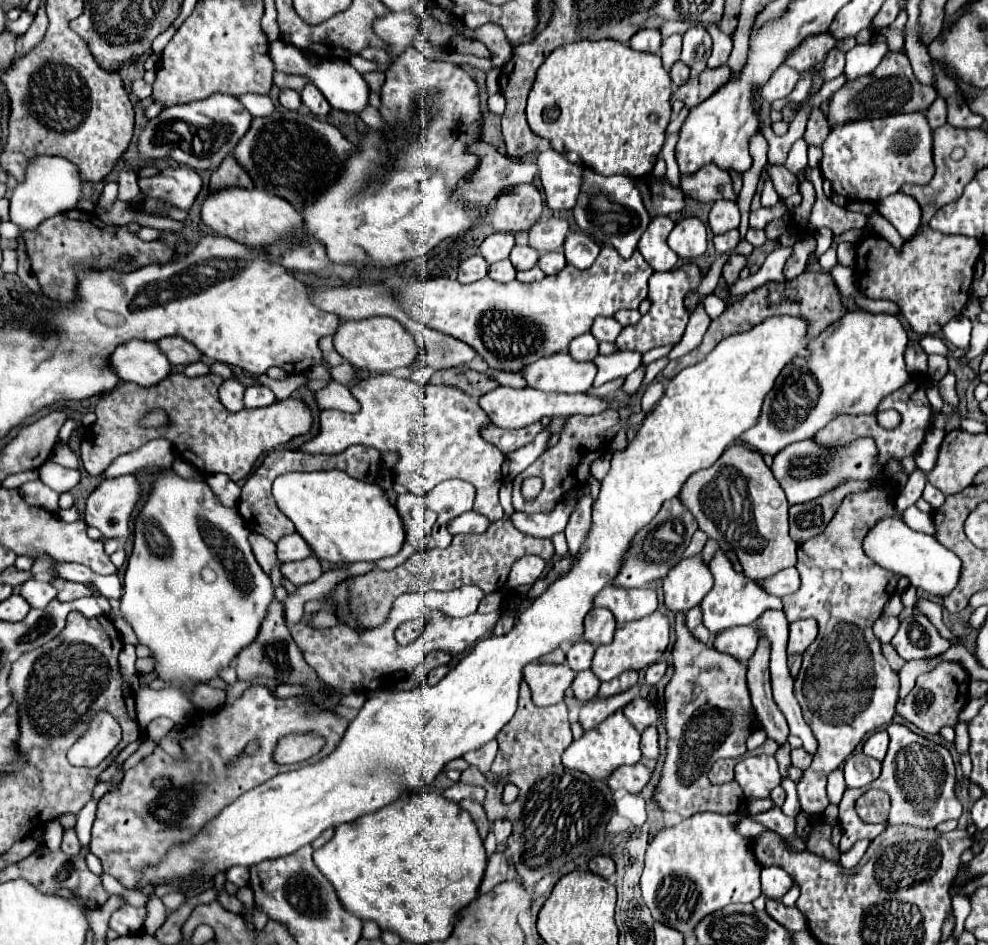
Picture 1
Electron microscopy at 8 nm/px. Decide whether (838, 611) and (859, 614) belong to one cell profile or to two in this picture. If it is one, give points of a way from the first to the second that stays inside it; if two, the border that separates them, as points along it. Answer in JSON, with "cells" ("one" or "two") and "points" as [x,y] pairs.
{"cells":"one","points":[[848,614]]}

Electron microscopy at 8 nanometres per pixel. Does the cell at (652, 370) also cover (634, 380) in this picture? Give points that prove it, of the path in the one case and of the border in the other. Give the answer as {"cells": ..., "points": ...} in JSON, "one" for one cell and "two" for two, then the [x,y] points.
{"cells":"two","points":[[638,393],[640,386],[643,384],[643,381],[645,380],[647,365]]}

